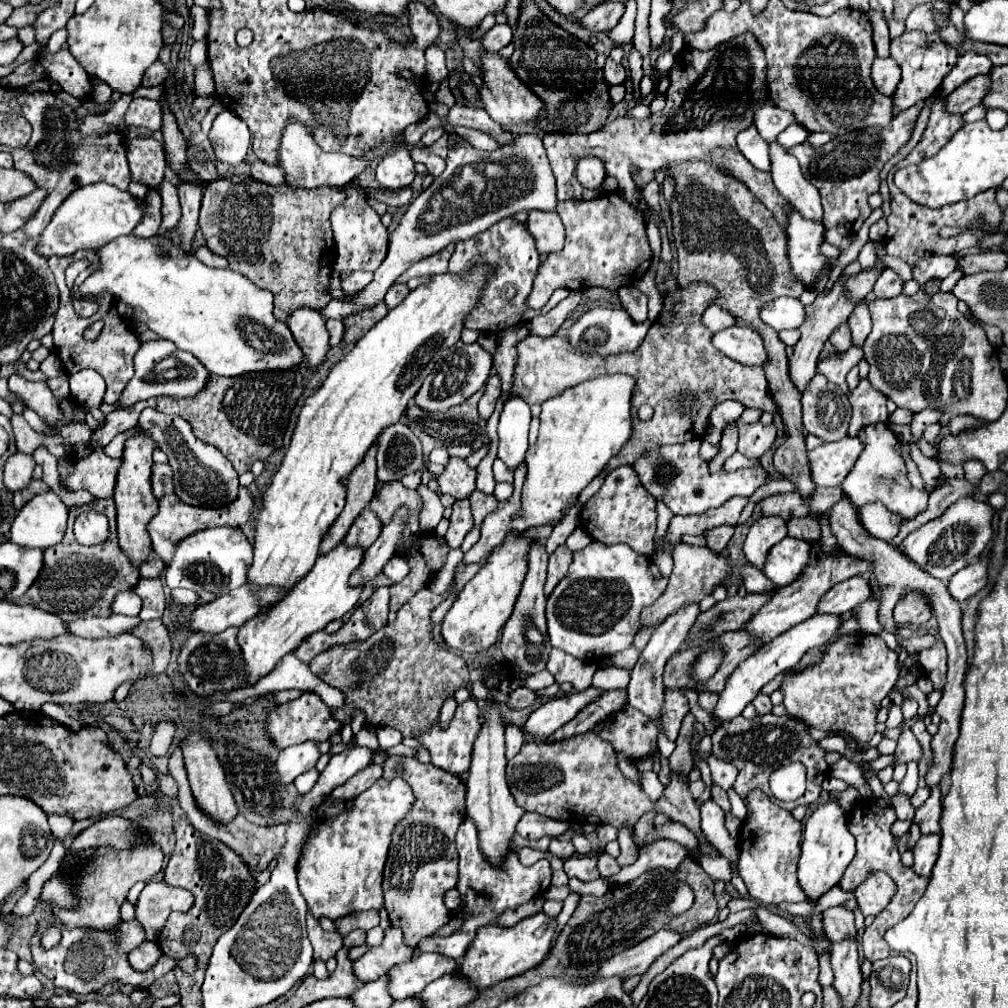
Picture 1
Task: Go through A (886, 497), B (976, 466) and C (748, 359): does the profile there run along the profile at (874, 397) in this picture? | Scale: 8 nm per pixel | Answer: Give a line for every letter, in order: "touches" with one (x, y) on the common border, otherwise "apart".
A: touches (871, 424)
B: apart
C: apart

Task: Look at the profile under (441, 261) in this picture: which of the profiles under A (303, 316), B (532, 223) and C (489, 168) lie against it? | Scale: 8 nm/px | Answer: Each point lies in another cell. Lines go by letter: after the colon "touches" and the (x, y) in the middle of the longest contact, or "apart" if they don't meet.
A: apart
B: apart
C: touches (430, 255)

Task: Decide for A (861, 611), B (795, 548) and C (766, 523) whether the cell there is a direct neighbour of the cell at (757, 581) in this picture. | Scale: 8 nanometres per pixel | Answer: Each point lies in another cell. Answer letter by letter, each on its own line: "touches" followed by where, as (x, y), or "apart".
A: apart
B: touches (769, 579)
C: touches (754, 566)

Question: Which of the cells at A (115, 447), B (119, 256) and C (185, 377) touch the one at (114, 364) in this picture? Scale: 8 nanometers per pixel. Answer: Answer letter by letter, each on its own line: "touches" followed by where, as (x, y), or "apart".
A: apart
B: touches (113, 295)
C: touches (133, 373)

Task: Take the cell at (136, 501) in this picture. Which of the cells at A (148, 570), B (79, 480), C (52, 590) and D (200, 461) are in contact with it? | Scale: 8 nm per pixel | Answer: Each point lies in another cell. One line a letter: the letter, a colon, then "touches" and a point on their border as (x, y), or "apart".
A: touches (145, 559)
B: touches (115, 477)
C: touches (127, 556)
D: touches (150, 435)

